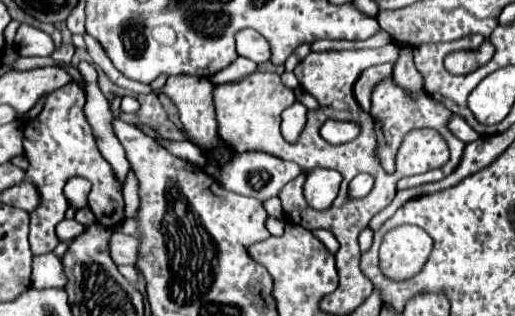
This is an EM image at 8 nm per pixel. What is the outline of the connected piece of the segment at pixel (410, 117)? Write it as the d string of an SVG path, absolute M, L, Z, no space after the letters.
M390 77L390 79L384 79L382 83L376 85L374 95L372 95L372 111L370 111L370 115L374 117L376 135L378 135L380 145L400 145L402 139L404 139L404 135L410 129L434 129L440 135L444 135L444 139L448 143L448 149L450 149L450 165L434 169L434 181L440 181L446 175L450 175L454 171L454 167L460 163L460 157L462 157L462 151L464 151L466 145L460 143L460 139L456 139L448 131L448 127L446 127L448 119L450 119L450 111L442 103L434 101L430 95L420 95L418 99L410 99L408 93L402 87L398 87L392 81L392 77Z

